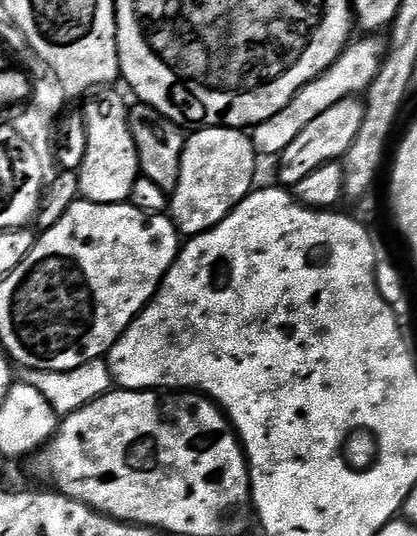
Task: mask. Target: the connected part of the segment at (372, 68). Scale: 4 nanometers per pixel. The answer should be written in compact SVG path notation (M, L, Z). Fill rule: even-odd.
M368 34L363 38L365 40L353 39L343 54L321 76L302 86L302 90L298 90L298 94L294 94L288 105L274 114L274 118L266 118L266 122L251 129L252 144L261 157L279 157L280 152L286 150L286 146L290 146L290 142L294 142L294 138L298 138L298 134L302 134L302 130L306 130L306 126L314 122L314 118L319 118L325 110L330 110L330 106L338 106L338 102L346 98L367 93L386 55L386 44L376 34Z

